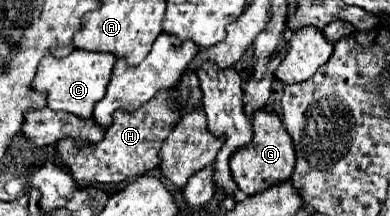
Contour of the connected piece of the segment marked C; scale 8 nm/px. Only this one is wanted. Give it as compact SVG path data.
M74 49L68 57L56 59L54 55L48 55L46 59L40 61L38 73L32 81L34 89L46 91L48 93L48 105L52 109L62 109L68 113L74 113L82 119L92 117L94 105L104 97L106 87L112 79L116 55L112 53L100 53L100 51L84 51L84 49Z

